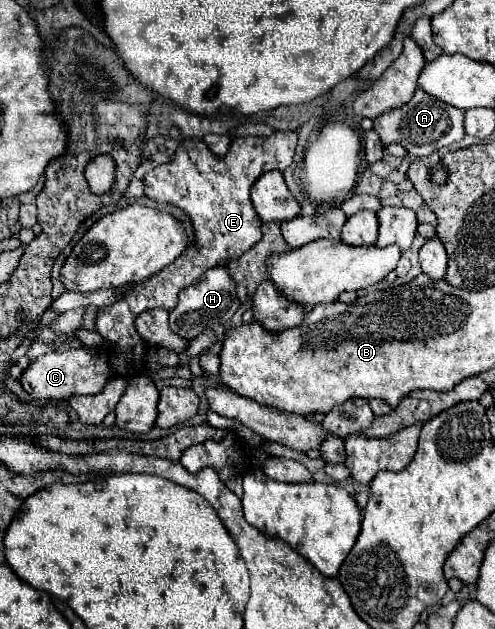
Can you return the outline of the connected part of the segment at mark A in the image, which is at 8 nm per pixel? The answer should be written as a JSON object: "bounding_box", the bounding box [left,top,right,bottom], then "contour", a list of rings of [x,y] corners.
{"bounding_box":[375,88,465,148],"contour":[[[421,88],[415,90],[415,96],[399,110],[391,110],[375,120],[375,130],[381,136],[381,142],[387,146],[389,142],[401,142],[401,140],[439,140],[439,148],[455,144],[463,140],[465,126],[463,126],[463,110],[453,108],[451,104],[439,102],[437,98],[431,98]]]}

